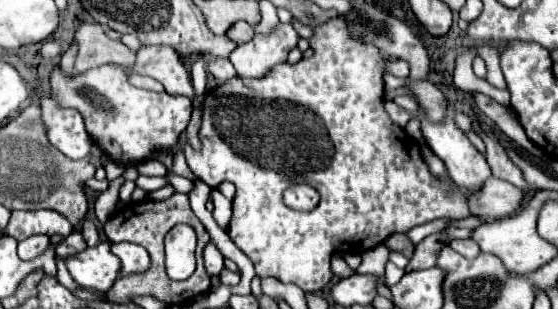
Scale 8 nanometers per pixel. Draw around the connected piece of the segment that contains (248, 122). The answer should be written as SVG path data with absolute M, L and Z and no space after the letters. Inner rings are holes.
M342 16L316 26L314 32L318 32L318 48L312 58L302 58L296 64L278 64L264 78L234 76L204 94L198 130L202 148L194 150L188 140L184 144L186 162L196 178L210 188L226 180L236 187L228 234L252 260L256 274L260 278L272 276L284 284L292 282L306 292L318 292L332 280L332 252L362 254L394 232L408 232L436 218L470 218L464 196L460 192L452 196L448 192L450 186L430 174L418 142L386 116L382 108L384 56L378 48L352 40ZM300 182L318 190L318 208L300 212L284 204L284 190Z

